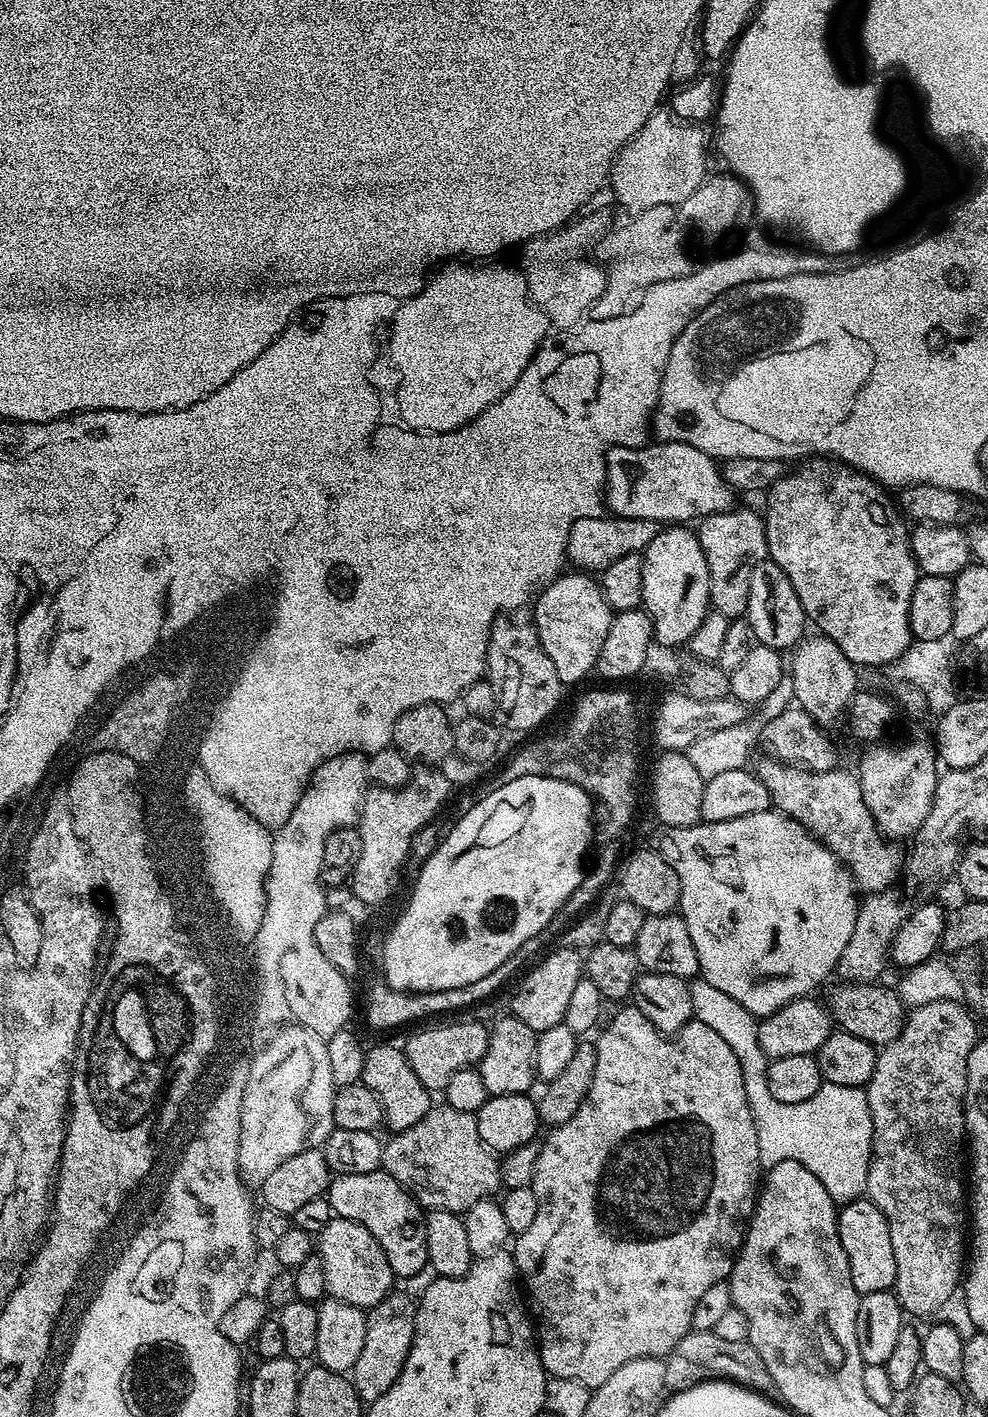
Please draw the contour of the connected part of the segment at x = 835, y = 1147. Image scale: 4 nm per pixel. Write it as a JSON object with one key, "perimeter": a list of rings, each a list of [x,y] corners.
{"perimeter":[[[702,978],[693,979],[690,983],[690,1002],[694,1002],[693,1017],[706,1026],[710,1026],[714,1034],[722,1034],[726,1046],[734,1050],[738,1058],[738,1066],[742,1066],[742,1086],[746,1086],[746,1102],[750,1102],[750,1114],[754,1118],[754,1126],[758,1134],[758,1158],[761,1169],[769,1170],[780,1162],[793,1160],[810,1170],[836,1202],[861,1199],[868,1186],[868,1167],[872,1161],[872,1115],[868,1105],[867,1091],[864,1088],[838,1086],[824,1082],[821,1083],[818,1094],[814,1094],[814,1098],[806,1102],[787,1104],[771,1098],[760,1100],[760,1092],[762,1096],[762,1064],[760,1068],[762,1053],[756,1037],[757,1017],[751,1016],[746,1006],[734,1002],[730,994],[717,990],[716,987],[710,986],[710,982]]]}

